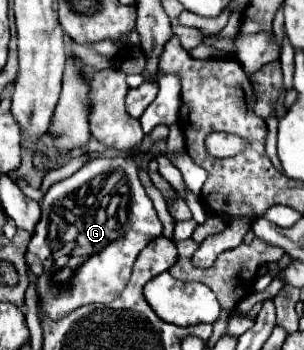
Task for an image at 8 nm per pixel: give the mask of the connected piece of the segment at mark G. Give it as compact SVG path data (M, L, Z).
M133 157L91 159L75 175L51 185L41 201L41 221L29 241L29 251L43 263L43 275L37 277L39 317L61 319L81 305L117 299L137 255L149 241L161 237L161 229Z

